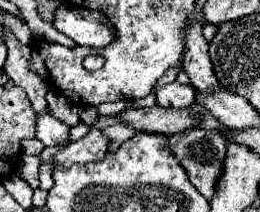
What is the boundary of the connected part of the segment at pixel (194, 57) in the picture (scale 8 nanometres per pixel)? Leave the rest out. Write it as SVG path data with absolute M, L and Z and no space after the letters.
M191 20L191 26L187 26L187 50L183 54L183 68L189 72L191 84L199 92L211 92L215 86L219 86L213 66L207 54L209 42L201 34L203 24L197 20Z

